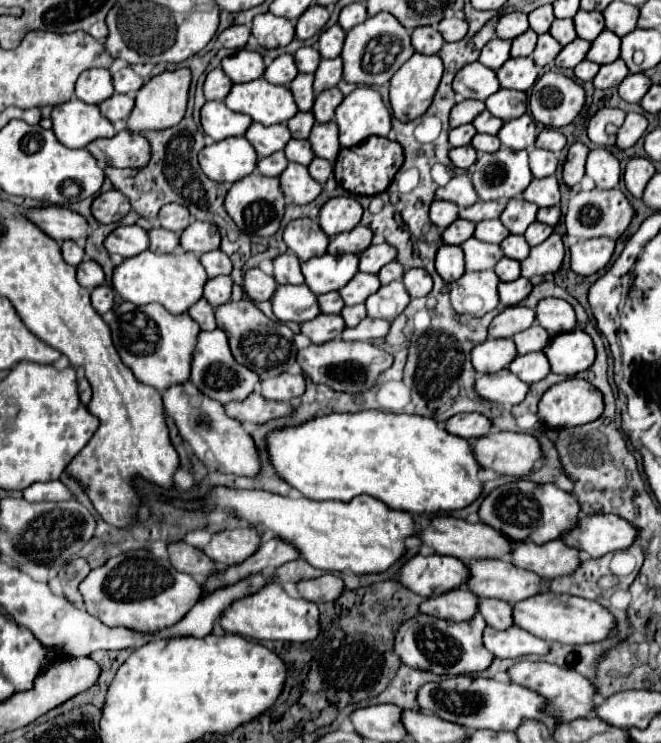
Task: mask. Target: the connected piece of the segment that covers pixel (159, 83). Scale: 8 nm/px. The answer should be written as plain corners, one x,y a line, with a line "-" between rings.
188,69
164,71
156,77
152,77
136,93
136,105
130,113
130,117
126,119
126,129
130,133
142,133
142,131
162,131
162,129
168,129
172,125
178,125
186,113
188,87
190,87
190,71

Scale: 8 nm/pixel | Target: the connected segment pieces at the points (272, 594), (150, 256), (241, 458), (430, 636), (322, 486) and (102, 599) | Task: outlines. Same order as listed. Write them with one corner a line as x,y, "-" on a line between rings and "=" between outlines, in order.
266,583
256,595
246,595
244,599
236,599
224,615
220,615
220,625
228,633
238,633
242,637
258,639
258,641
312,641
316,639
320,627
318,627
318,607
312,601
306,599
294,599
286,595
286,591
278,583
=
146,249
140,255
124,259
118,267
114,267
112,275
112,287
124,301
136,305
146,305
154,301
164,305
170,313
186,313
202,297
202,287
206,281
208,275
194,253
158,255
152,253
150,249
=
190,381
168,387
162,393
162,401
166,415
174,419
182,439
192,447
194,455
206,465
206,469
232,473
232,475
250,475
250,477
258,473
260,457
252,437
244,431
244,427
236,419
224,413
222,403
208,399
=
422,613
422,623
418,617
406,619
394,639
394,651
406,667
430,671
436,675
468,675
484,671
494,655
482,645
482,631
486,621
480,613
476,613
470,621
448,621
=
378,409
318,415
302,425
268,431
264,437
264,453
280,479
314,501
350,501
352,497
366,493
392,509
436,515
440,511
454,511
470,505
482,491
478,479
480,465
472,455
470,441
448,433
434,419
420,415
396,415
=
128,551
110,557
80,583
86,611
106,627
128,627
140,635
152,635
174,627
200,599
202,589
190,575
178,573
170,561
154,557
150,551

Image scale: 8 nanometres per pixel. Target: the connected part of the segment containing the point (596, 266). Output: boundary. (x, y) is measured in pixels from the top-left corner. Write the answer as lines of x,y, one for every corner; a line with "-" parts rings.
586,239
570,247
570,269
578,275
592,275
606,267
614,253
614,239

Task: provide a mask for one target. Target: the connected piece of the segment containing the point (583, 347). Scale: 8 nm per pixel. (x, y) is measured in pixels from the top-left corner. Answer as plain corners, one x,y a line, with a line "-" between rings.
582,329
554,335
552,343
548,343
542,353
548,357
550,369
554,373
570,377
580,371
586,371
596,357
594,343
590,335
586,335

